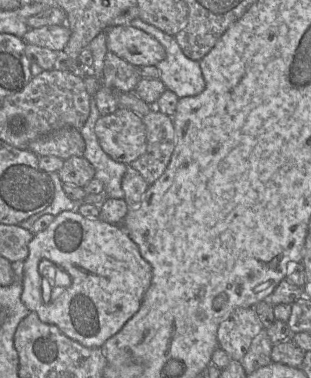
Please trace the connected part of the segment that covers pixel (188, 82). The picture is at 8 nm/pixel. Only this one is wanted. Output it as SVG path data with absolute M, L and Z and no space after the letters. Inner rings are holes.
M139 17L133 19L130 26L150 34L163 45L166 57L156 67L159 79L168 90L174 92L178 98L196 96L204 90L205 80L199 62L189 59L183 53L174 36L142 21Z

